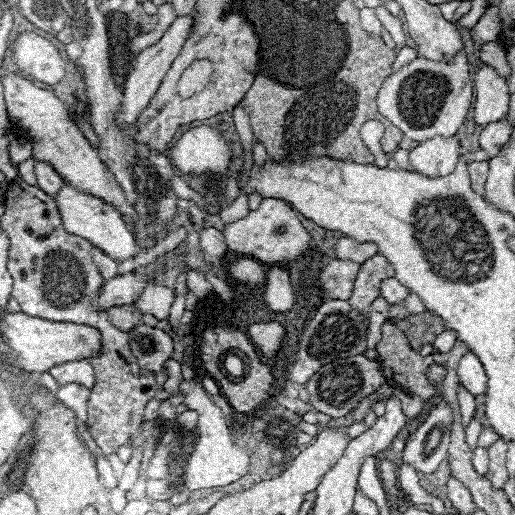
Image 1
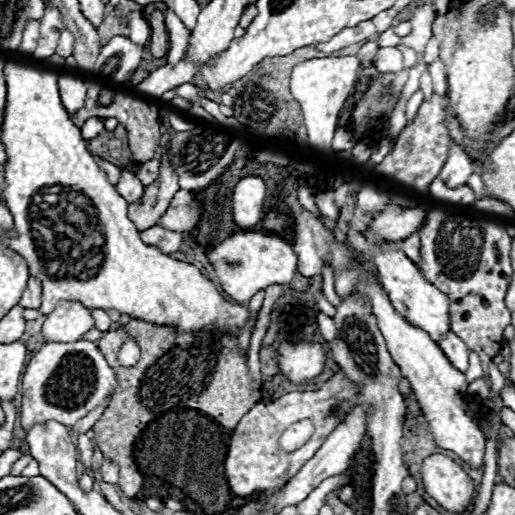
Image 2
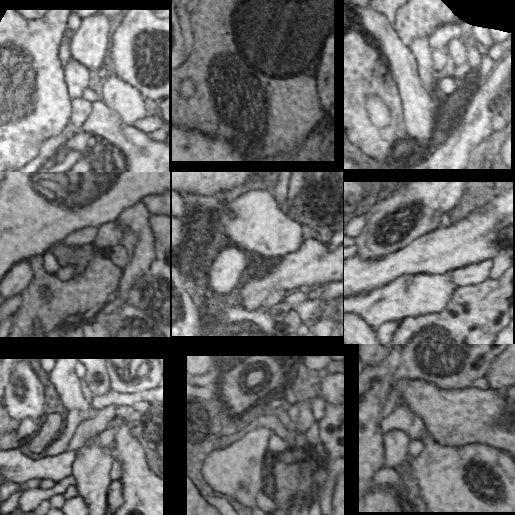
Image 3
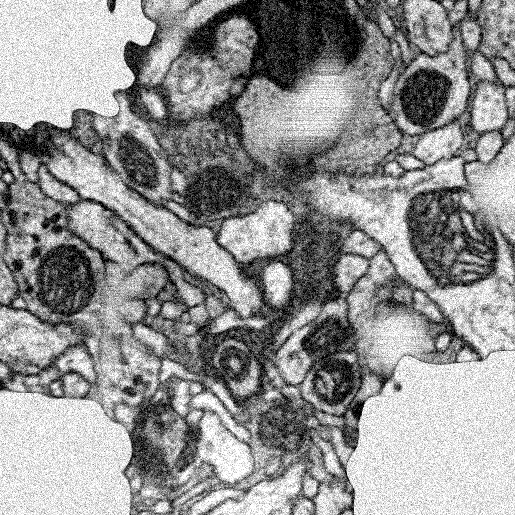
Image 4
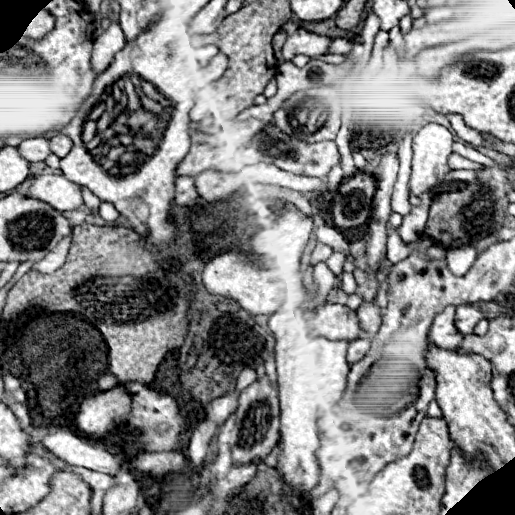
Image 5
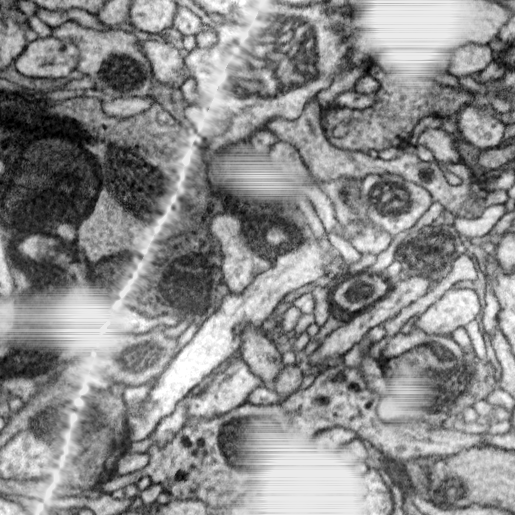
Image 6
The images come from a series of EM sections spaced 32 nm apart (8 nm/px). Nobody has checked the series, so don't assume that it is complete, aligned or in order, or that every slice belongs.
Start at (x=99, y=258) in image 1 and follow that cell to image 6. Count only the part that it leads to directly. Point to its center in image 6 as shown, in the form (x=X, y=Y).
(x=261, y=394)

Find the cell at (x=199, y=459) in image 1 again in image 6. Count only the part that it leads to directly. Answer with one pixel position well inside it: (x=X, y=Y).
(x=457, y=308)

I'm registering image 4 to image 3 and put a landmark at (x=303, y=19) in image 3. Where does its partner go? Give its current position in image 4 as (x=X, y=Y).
(x=286, y=25)

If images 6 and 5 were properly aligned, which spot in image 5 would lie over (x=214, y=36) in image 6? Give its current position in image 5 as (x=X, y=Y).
(x=67, y=139)

